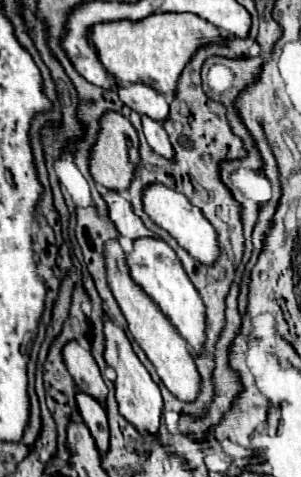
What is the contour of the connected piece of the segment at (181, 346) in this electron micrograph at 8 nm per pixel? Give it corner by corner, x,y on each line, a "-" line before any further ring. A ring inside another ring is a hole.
110,240
106,244
104,254
106,254
106,268
108,268
108,284
110,284
114,298
118,300
126,320
128,320
128,330
132,332
136,342
142,346
148,360
154,364
164,386
178,400
194,402
198,398
198,392
200,392
200,386
202,386
202,376
196,368
194,356
190,354
186,340
178,334
178,330
174,330
174,326
166,318
166,314
162,314
162,310
158,310
156,302
130,278
130,270
126,270
126,252
122,250
120,242

